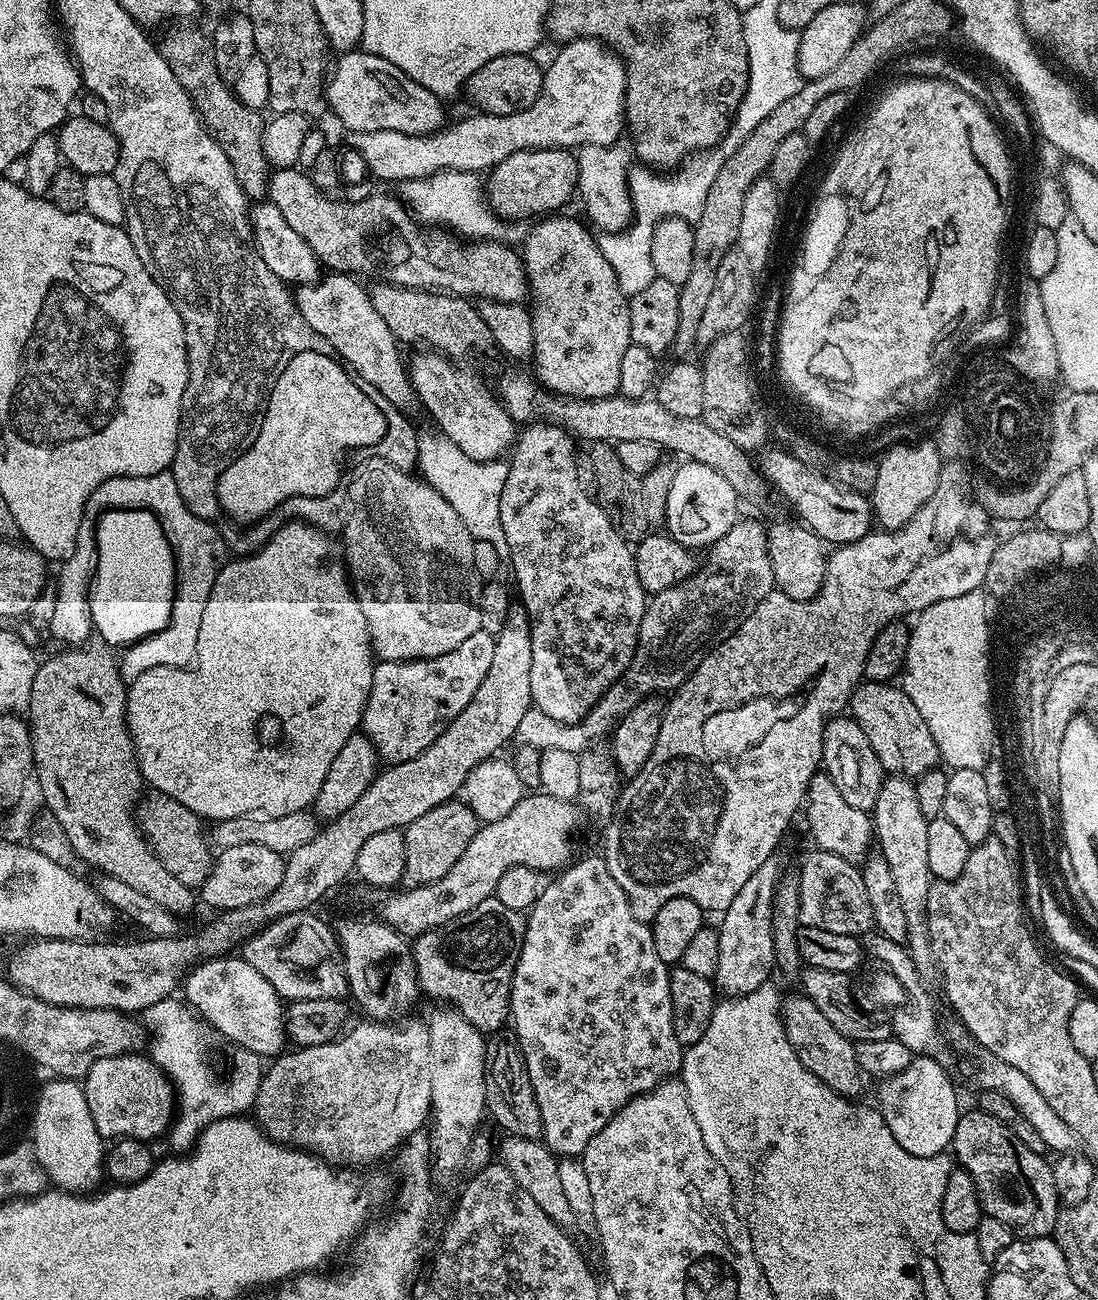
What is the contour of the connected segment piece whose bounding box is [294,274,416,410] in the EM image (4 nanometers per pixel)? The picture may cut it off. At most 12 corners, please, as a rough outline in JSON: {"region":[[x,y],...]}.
{"region":[[352,274],[297,287],[310,330],[385,405],[416,399],[401,345]]}

